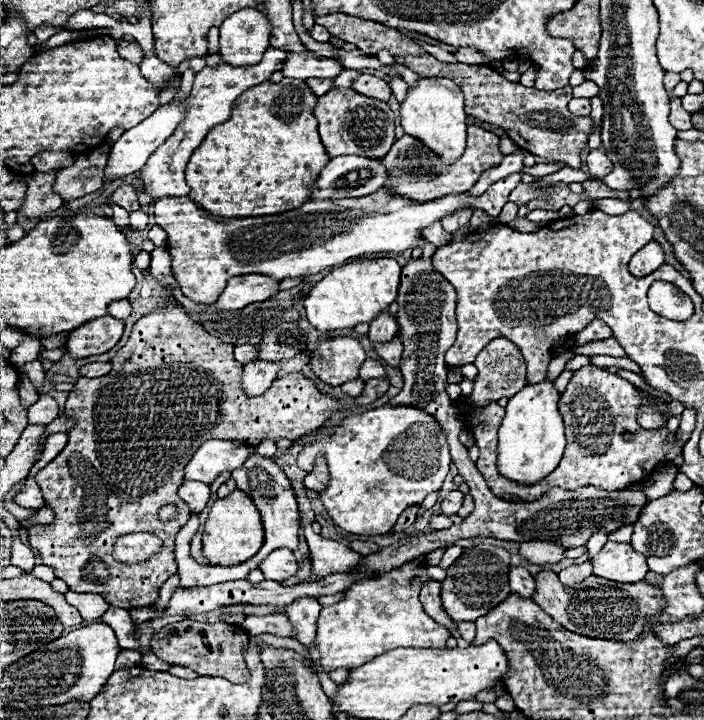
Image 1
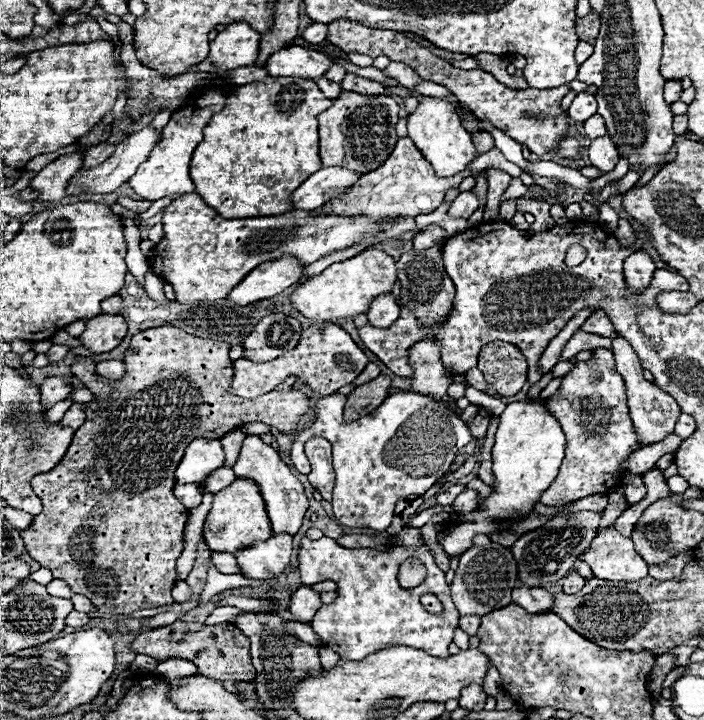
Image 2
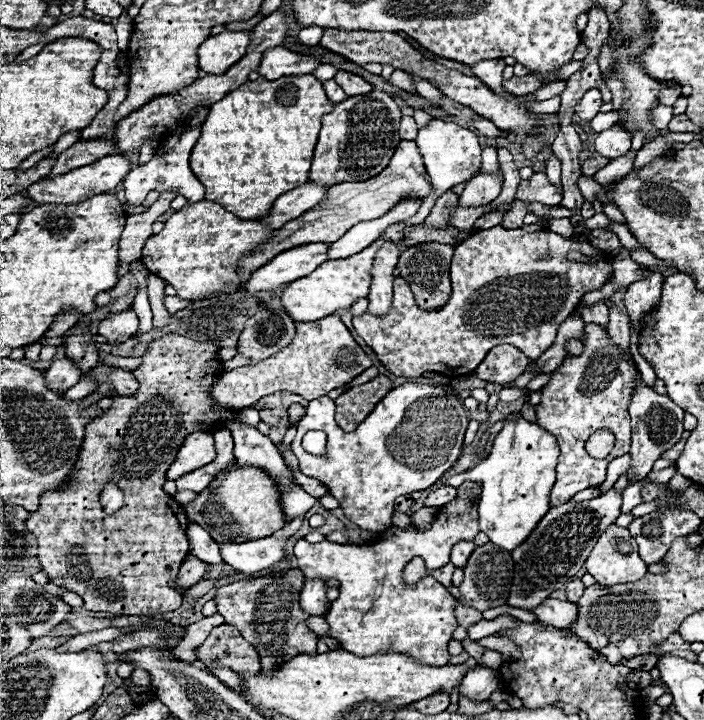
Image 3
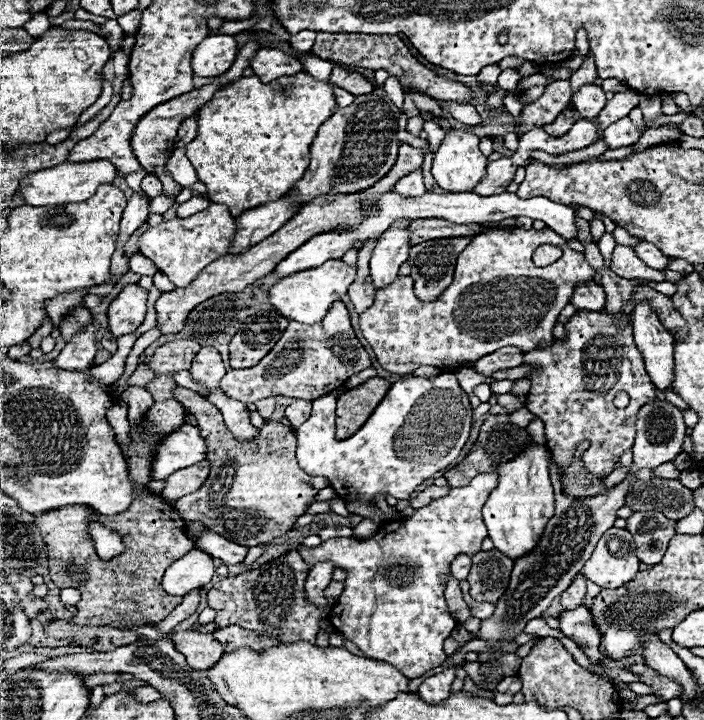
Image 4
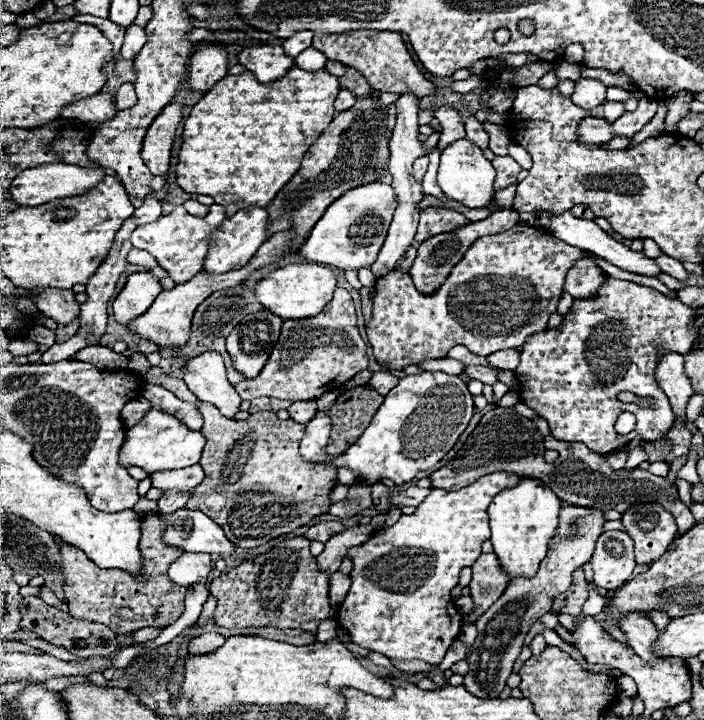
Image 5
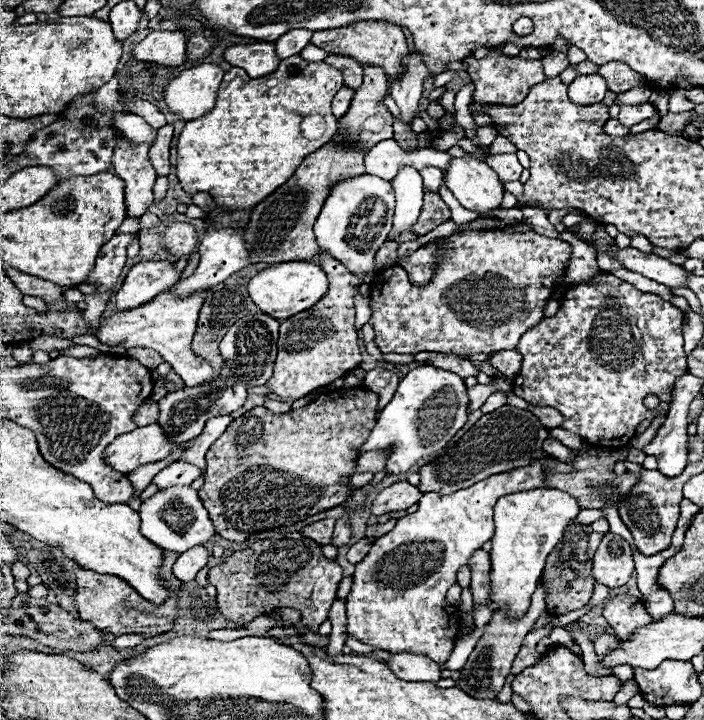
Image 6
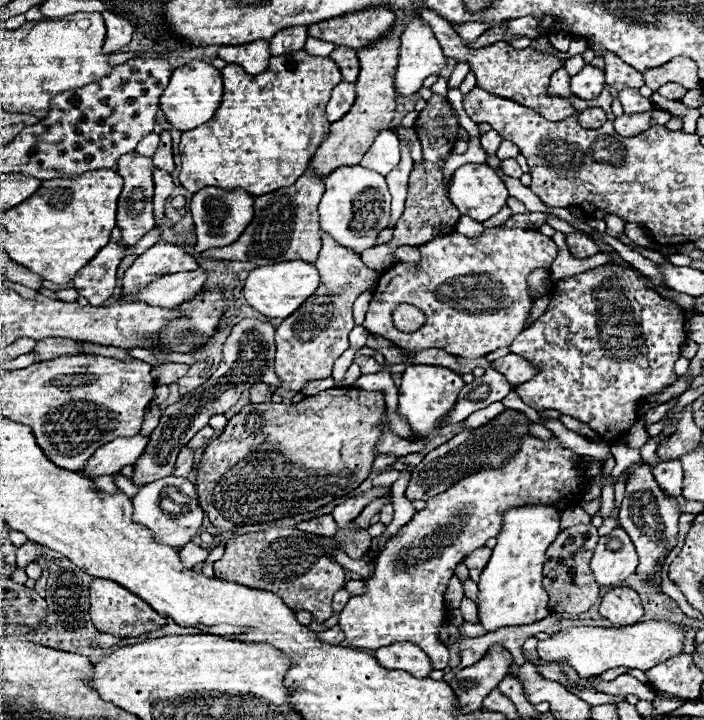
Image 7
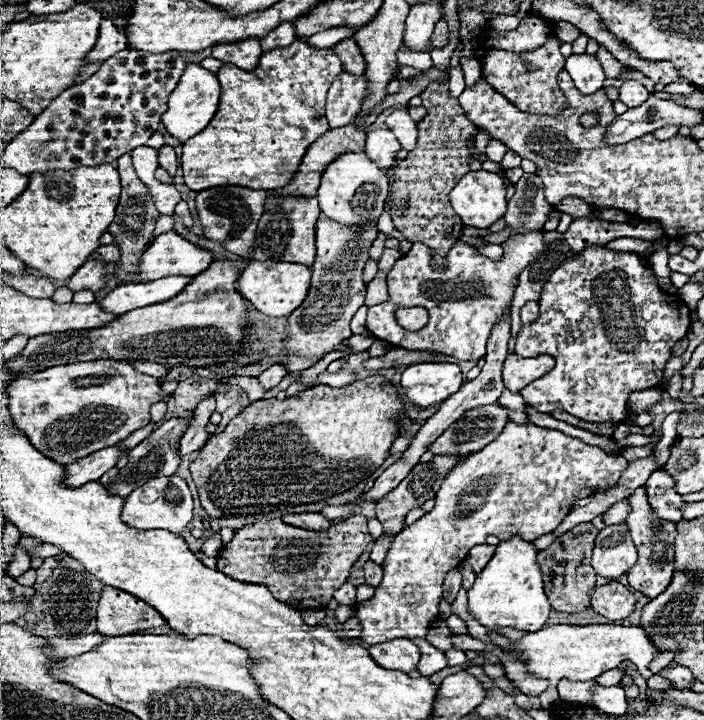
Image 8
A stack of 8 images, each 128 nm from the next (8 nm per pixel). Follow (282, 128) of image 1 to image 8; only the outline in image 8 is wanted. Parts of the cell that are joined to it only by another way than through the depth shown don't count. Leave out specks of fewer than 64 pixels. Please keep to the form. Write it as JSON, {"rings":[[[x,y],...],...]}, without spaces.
{"rings":[[[298,38],[294,46],[264,52],[254,74],[238,70],[238,66],[222,66],[216,74],[222,86],[218,112],[200,134],[192,136],[182,146],[180,160],[186,176],[186,186],[194,192],[228,184],[246,186],[252,190],[276,190],[288,186],[296,176],[310,144],[330,128],[324,120],[326,90],[340,70],[342,64],[338,62],[334,50],[314,50],[304,38]]]}

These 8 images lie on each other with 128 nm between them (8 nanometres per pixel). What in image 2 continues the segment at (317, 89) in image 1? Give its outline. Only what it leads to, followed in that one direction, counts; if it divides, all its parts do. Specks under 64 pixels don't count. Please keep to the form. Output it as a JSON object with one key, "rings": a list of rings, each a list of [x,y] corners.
{"rings":[[[318,78],[318,82],[316,82],[318,86],[320,86],[320,90],[322,90],[322,94],[326,96],[326,98],[336,98],[340,92],[342,92],[342,88],[340,88],[340,84],[336,84],[336,82],[332,82],[332,80],[328,80],[328,78]]]}

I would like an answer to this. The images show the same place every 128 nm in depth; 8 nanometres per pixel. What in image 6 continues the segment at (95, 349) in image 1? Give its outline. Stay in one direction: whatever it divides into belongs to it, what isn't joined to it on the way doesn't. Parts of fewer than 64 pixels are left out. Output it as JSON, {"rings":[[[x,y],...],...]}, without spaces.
{"rings":[[[146,260],[132,266],[120,292],[116,294],[116,310],[126,312],[154,300],[160,292],[178,282],[180,272],[174,270],[174,260]]]}

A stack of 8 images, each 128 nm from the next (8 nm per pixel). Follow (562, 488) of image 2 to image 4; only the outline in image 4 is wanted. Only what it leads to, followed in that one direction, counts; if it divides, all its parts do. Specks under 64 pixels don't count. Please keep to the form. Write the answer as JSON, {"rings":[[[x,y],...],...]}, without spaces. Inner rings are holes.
{"rings":[[[640,286],[632,294],[620,320],[610,318],[606,310],[578,310],[566,324],[568,336],[564,342],[556,340],[554,346],[548,346],[548,350],[530,350],[524,354],[524,364],[538,368],[538,372],[530,376],[532,388],[526,396],[526,406],[544,422],[546,446],[552,452],[558,470],[568,468],[574,462],[576,446],[582,440],[590,442],[590,448],[580,456],[584,470],[598,478],[608,476],[614,470],[614,462],[632,448],[634,414],[638,412],[638,406],[656,398],[654,384],[644,370],[642,354],[632,340],[630,314],[634,304],[642,300],[650,300],[650,304],[658,310],[660,322],[670,334],[686,334],[686,320],[682,320],[682,316],[674,310],[670,298],[650,286]],[[618,392],[626,392],[630,396],[630,404],[626,408],[616,408],[612,404]]]}

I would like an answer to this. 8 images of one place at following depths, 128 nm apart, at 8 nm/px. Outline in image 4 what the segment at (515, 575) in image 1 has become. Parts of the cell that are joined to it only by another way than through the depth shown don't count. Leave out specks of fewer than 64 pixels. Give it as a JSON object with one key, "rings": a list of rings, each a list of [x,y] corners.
{"rings":[[[578,606],[574,610],[562,610],[558,614],[558,622],[560,622],[560,630],[574,638],[580,646],[586,646],[586,656],[592,662],[600,662],[600,658],[604,656],[598,650],[598,642],[600,642],[600,634],[598,628],[592,622],[592,614],[586,606]]]}

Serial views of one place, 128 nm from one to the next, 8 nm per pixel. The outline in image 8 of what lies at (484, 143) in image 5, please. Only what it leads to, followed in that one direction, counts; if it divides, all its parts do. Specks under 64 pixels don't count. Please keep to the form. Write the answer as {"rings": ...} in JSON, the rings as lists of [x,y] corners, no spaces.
{"rings":[[[490,140],[488,142],[488,146],[486,146],[486,156],[488,156],[488,160],[492,160],[492,162],[500,162],[502,160],[502,156],[508,152],[508,148],[500,142],[500,140]]]}

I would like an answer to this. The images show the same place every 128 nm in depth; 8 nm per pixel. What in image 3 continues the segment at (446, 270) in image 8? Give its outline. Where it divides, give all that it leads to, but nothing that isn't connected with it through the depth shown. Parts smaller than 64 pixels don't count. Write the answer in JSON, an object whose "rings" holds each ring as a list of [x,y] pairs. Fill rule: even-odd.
{"rings":[[[494,226],[488,230],[478,230],[456,244],[450,265],[450,302],[444,308],[440,308],[438,312],[420,310],[412,298],[410,288],[402,282],[402,278],[396,278],[390,314],[386,318],[374,318],[366,312],[360,318],[354,318],[354,328],[358,336],[376,352],[386,370],[390,370],[394,376],[418,378],[424,372],[440,372],[446,376],[472,374],[488,354],[488,350],[500,344],[512,344],[520,348],[530,360],[540,358],[542,352],[552,346],[560,324],[576,310],[580,298],[588,290],[602,288],[608,282],[610,274],[612,264],[608,256],[602,250],[594,248],[588,240],[578,242],[550,230],[524,232],[522,228],[508,230],[504,226]],[[570,250],[580,250],[586,256],[594,256],[596,262],[568,262],[566,254]]]}

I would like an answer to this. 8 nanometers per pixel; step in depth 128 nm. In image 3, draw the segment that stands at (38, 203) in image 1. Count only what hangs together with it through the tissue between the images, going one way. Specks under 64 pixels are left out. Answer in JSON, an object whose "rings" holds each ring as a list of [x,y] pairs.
{"rings":[[[108,134],[106,138],[100,138],[100,140],[80,140],[80,142],[76,142],[74,146],[70,146],[66,152],[62,152],[56,158],[56,164],[52,166],[52,170],[46,178],[54,178],[54,176],[66,174],[74,168],[88,166],[88,164],[96,162],[98,158],[104,158],[106,154],[118,154],[118,150],[114,150],[114,144],[110,142],[110,136],[112,134]]]}

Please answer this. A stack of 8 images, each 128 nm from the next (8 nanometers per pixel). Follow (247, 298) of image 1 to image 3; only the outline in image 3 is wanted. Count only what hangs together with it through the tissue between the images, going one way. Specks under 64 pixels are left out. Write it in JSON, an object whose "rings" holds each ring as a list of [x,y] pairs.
{"rings":[[[302,244],[290,250],[284,250],[282,254],[274,256],[270,262],[254,270],[244,284],[246,294],[256,292],[274,292],[276,288],[290,284],[298,278],[308,276],[312,270],[316,270],[322,262],[326,262],[326,252],[330,244]]]}

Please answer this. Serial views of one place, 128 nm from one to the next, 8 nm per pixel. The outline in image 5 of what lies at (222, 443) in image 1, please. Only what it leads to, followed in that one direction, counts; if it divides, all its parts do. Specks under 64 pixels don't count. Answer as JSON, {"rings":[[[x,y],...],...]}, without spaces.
{"rings":[[[150,406],[146,416],[132,428],[128,428],[128,440],[124,442],[120,450],[120,464],[124,468],[128,466],[140,466],[148,474],[162,472],[162,470],[176,470],[186,468],[192,464],[198,464],[202,458],[204,448],[204,436],[200,432],[188,430],[184,422],[174,418],[172,414],[162,412],[158,406]]]}

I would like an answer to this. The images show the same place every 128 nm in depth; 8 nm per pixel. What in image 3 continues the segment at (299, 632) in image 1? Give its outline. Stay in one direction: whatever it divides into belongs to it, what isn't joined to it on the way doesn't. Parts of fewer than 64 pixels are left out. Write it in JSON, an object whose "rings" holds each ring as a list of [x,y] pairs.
{"rings":[[[306,580],[300,592],[300,608],[310,616],[322,616],[330,602],[326,600],[324,580]]]}

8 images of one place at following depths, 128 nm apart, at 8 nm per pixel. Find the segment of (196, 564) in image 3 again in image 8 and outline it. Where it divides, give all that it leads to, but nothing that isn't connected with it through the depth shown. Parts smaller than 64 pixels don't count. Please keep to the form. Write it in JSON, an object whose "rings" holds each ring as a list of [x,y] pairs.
{"rings":[[[214,534],[212,538],[208,538],[202,546],[202,554],[204,556],[218,556],[220,552],[220,534]]]}

